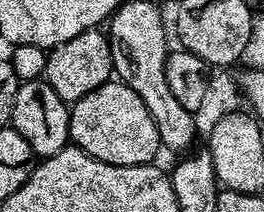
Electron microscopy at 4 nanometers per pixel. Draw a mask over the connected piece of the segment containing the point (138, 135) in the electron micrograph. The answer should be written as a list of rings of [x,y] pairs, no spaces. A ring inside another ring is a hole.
[[[111,80],[70,106],[70,142],[88,156],[117,166],[144,166],[155,161],[162,141],[144,108],[144,100],[122,82]]]

